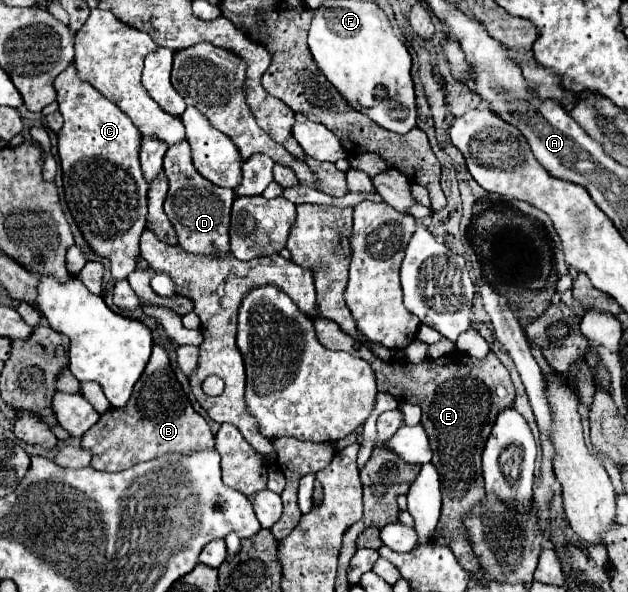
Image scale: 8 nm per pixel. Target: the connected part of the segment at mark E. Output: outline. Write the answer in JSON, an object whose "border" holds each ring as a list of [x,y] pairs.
{"border":[[[315,318],[315,332],[319,342],[331,350],[345,350],[369,362],[377,378],[377,390],[389,392],[391,396],[399,396],[403,402],[417,402],[423,410],[423,428],[429,436],[429,444],[433,450],[431,464],[441,474],[443,486],[443,508],[439,526],[435,530],[435,542],[449,546],[457,556],[459,564],[469,570],[479,570],[479,558],[475,556],[467,528],[463,520],[473,510],[473,506],[485,498],[483,474],[481,474],[481,454],[485,442],[491,434],[491,428],[497,420],[499,410],[511,408],[515,402],[515,388],[509,378],[509,370],[501,364],[501,360],[489,352],[487,358],[477,360],[467,354],[447,354],[437,360],[423,360],[419,364],[399,364],[399,362],[379,362],[373,358],[371,350],[363,344],[357,346],[353,338],[343,336],[343,330],[335,326],[335,322],[327,318]]]}

